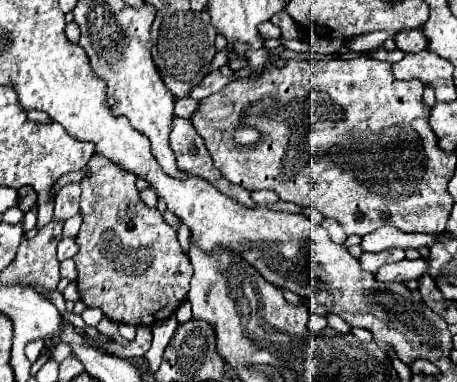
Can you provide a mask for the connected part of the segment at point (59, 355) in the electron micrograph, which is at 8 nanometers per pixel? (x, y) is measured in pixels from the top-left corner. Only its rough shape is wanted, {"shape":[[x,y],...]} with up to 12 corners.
{"shape":[[46,341],[48,359],[62,363],[72,353],[64,343]]}

